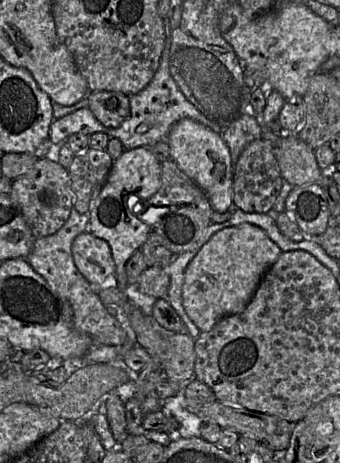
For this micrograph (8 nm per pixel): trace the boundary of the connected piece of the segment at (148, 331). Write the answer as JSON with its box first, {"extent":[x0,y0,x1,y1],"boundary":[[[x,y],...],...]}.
{"extent":[98,287,195,383],"boundary":[[[106,287],[98,291],[98,296],[104,305],[115,305],[122,308],[130,320],[136,334],[137,343],[143,347],[152,358],[158,358],[163,364],[167,380],[176,383],[190,378],[195,379],[195,341],[188,333],[175,333],[163,328],[151,315],[145,315],[142,310],[132,303],[124,292],[117,287]]]}

